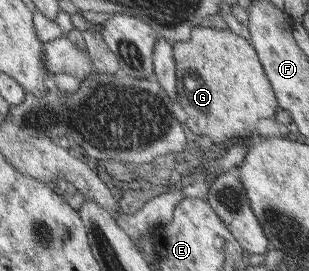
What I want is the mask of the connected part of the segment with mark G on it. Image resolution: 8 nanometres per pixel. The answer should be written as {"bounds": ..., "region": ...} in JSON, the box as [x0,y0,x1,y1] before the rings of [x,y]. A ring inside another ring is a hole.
{"bounds":[172,24,275,144],"region":[[[201,24],[191,32],[191,39],[172,43],[175,66],[176,103],[186,114],[190,131],[204,134],[211,143],[222,144],[230,138],[252,136],[256,122],[274,117],[275,92],[250,44],[236,34]]]}

